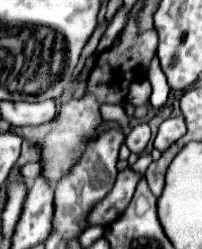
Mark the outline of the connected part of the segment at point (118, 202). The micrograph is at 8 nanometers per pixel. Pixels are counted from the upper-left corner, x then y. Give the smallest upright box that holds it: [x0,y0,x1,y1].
[89,168,141,226]

